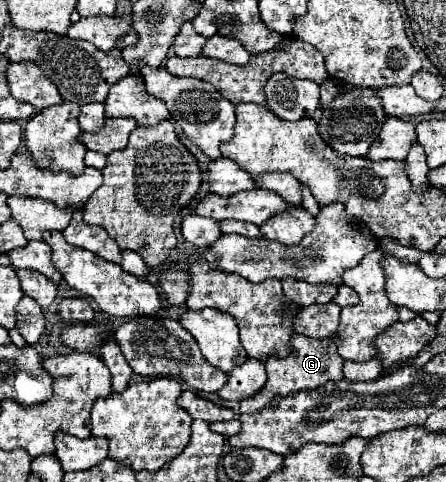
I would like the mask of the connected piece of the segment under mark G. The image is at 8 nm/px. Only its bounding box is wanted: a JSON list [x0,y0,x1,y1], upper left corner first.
[241,334,343,414]

